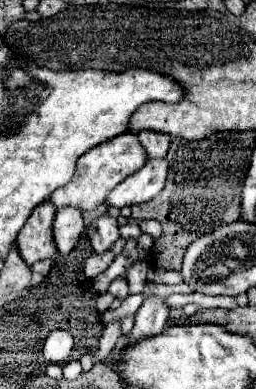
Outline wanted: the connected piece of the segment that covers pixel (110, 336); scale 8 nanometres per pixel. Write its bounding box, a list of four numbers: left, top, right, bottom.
[95,320,121,360]

